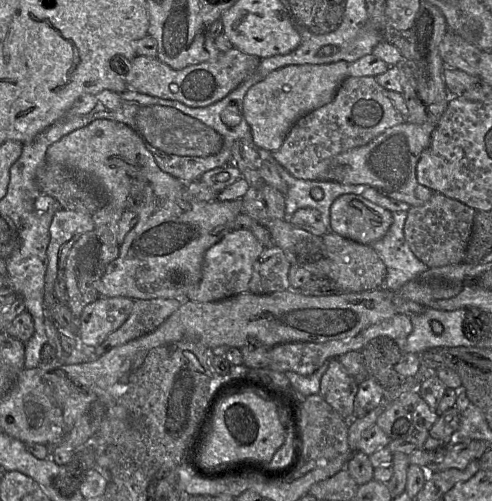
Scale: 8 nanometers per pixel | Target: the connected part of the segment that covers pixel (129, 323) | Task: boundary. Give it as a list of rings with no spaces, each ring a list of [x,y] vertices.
[[[155,298],[134,300],[133,310],[128,319],[98,346],[93,348],[97,358],[131,340],[154,331],[184,300]]]

